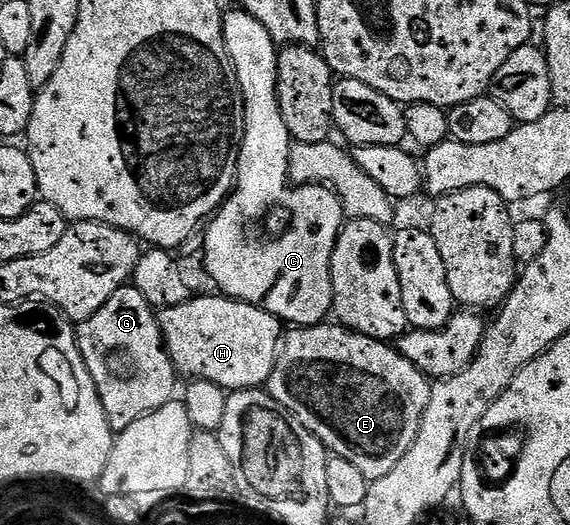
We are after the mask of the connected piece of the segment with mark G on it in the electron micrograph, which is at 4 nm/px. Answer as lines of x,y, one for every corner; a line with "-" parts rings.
122,286
115,290
94,316
80,321
78,328
77,349
83,354
114,434
174,399
173,387
179,381
179,373
165,349
157,312
139,289

